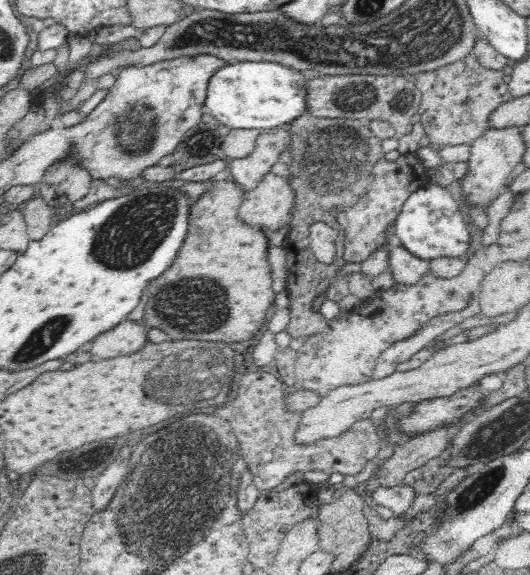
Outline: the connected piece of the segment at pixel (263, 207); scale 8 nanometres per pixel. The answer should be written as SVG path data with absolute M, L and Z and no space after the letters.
M269 172L255 189L245 190L237 216L245 223L257 223L262 230L275 231L289 225L294 200L295 191L288 179Z

